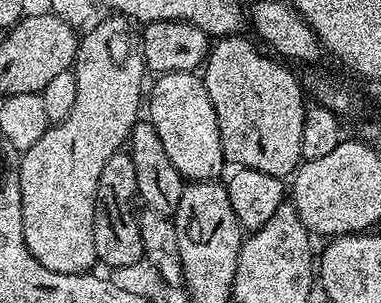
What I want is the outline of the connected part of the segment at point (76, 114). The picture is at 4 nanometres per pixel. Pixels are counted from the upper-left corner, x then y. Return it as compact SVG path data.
M124 17L112 18L116 19L104 19L100 24L97 22L87 32L89 35L80 39L74 64L78 85L74 109L70 109L66 118L53 122L48 131L42 133L42 137L38 137L38 141L34 141L34 145L30 145L30 149L20 157L22 221L26 245L30 253L34 253L34 257L38 257L38 261L42 261L42 265L52 272L82 273L92 271L97 266L94 213L98 177L102 177L106 161L110 161L110 157L114 157L127 144L133 125L142 115L142 100L146 95L144 52L128 32L129 20Z

